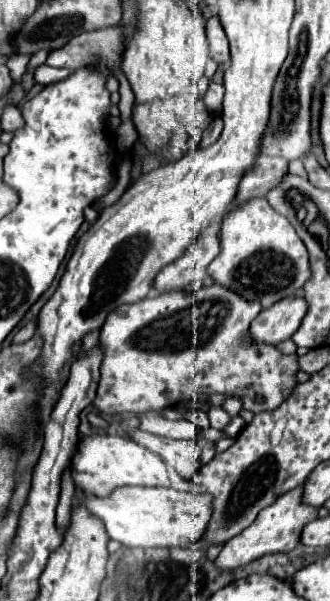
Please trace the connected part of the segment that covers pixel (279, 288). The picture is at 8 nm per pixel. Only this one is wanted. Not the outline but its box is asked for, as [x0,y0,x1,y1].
[208,199,310,309]

